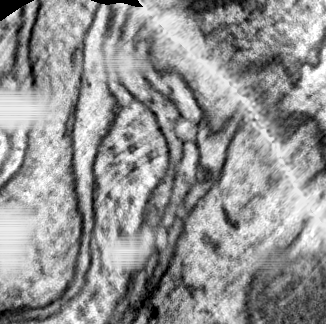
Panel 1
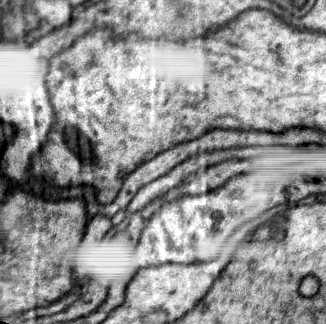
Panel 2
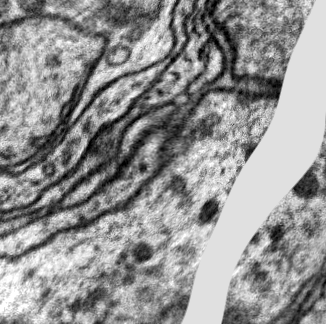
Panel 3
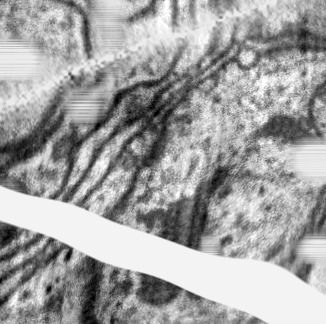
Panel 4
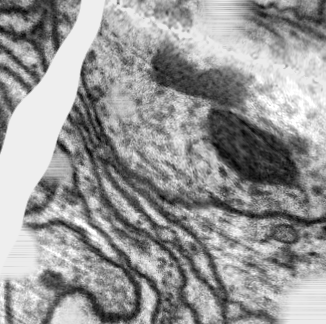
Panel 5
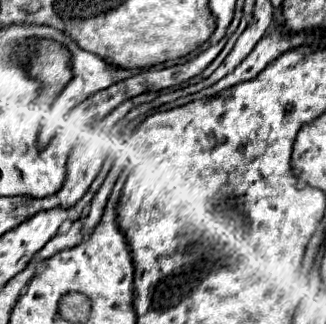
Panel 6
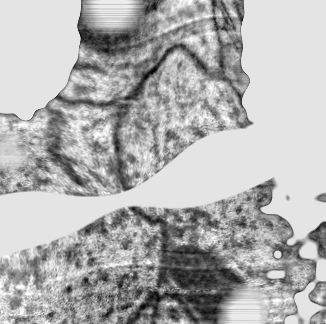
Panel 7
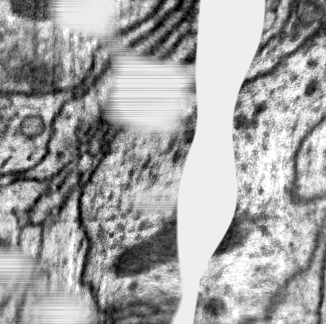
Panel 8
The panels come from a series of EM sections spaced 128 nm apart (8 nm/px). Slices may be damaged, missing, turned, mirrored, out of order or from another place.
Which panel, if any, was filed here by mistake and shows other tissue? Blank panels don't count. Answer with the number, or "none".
7

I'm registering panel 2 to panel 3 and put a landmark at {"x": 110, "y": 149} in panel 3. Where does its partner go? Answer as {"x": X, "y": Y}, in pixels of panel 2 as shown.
{"x": 194, "y": 186}

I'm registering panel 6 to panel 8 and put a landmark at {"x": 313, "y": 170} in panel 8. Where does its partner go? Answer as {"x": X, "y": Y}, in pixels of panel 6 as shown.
{"x": 305, "y": 167}

